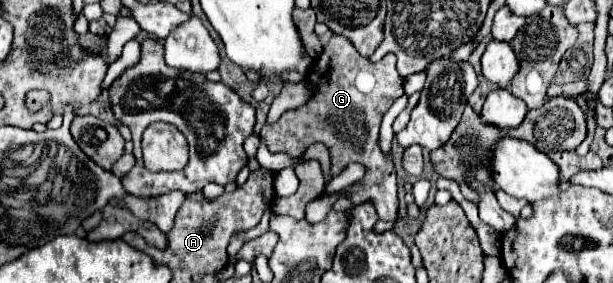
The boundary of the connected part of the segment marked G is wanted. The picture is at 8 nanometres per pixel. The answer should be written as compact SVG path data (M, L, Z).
M333 34L321 56L315 58L307 80L313 86L313 96L295 110L287 110L275 124L265 124L261 136L265 138L269 152L285 152L293 158L301 158L305 150L321 142L331 154L331 176L335 178L347 164L365 164L365 176L345 190L345 196L359 204L371 202L381 220L395 222L399 218L397 202L397 178L391 154L383 154L379 148L379 124L389 106L403 96L403 78L395 68L395 56L387 54L377 64L359 56L347 38Z

